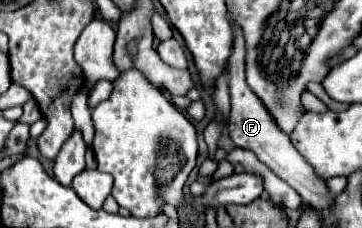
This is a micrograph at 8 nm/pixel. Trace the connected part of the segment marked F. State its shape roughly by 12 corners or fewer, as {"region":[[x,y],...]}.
{"region":[[245,38],[227,60],[233,144],[255,152],[317,210],[325,180],[245,82]]}

